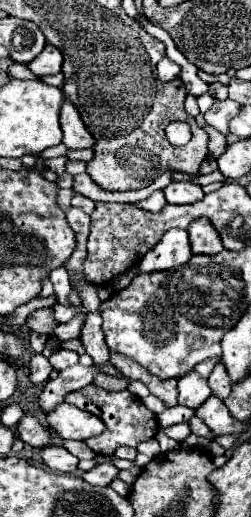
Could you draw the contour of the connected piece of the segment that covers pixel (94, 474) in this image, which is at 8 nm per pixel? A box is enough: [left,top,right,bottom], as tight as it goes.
[82,463,118,485]

